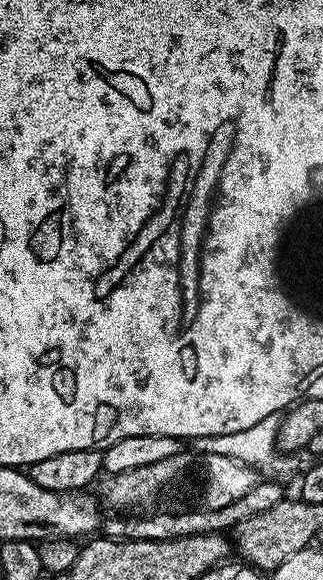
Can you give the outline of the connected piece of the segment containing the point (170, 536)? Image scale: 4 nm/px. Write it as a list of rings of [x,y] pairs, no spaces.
[[[272,478],[261,479],[260,483],[250,490],[250,494],[238,498],[238,502],[230,502],[230,506],[222,506],[222,510],[210,510],[201,507],[200,512],[152,512],[149,516],[132,514],[129,520],[108,520],[102,524],[105,537],[121,540],[173,540],[183,536],[200,536],[203,532],[219,532],[235,528],[238,522],[250,518],[254,514],[262,514],[262,510],[270,510],[270,506],[278,506],[278,502],[286,499],[286,492],[280,484],[275,484]]]

